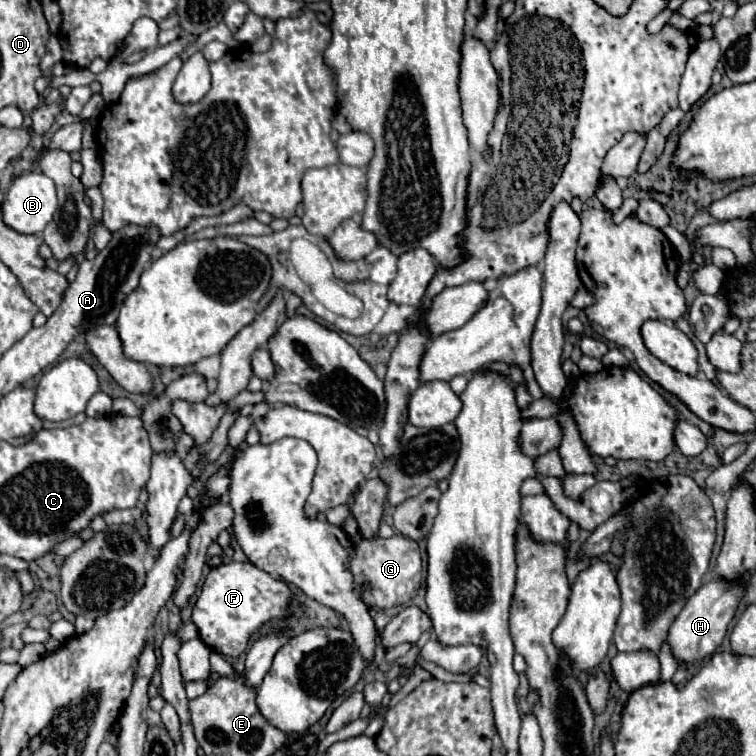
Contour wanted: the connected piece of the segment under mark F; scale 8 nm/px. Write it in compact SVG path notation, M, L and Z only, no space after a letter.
M225 562L223 566L211 570L205 578L191 618L199 630L199 638L211 650L237 658L247 650L249 636L261 626L261 622L287 614L289 600L291 592L285 582L271 578L251 562Z

